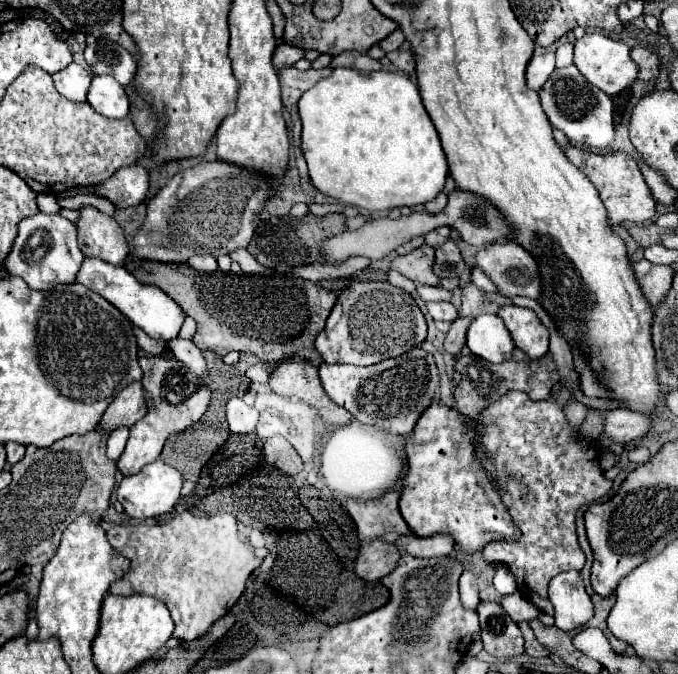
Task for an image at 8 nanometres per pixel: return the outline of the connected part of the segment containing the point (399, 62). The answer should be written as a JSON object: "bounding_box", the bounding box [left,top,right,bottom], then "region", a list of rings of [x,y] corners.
{"bounding_box":[387,50,415,74],"region":[[[395,50],[395,52],[389,52],[387,58],[389,58],[391,64],[393,64],[397,70],[401,70],[401,72],[405,72],[405,74],[415,72],[415,58],[413,58],[411,52]]]}

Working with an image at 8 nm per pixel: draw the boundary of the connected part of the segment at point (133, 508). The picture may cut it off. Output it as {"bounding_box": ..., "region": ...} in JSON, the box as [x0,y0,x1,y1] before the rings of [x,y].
{"bounding_box":[117,460,183,520],"region":[[[155,460],[155,462],[147,464],[139,474],[123,478],[123,482],[117,488],[117,500],[123,504],[125,512],[131,518],[145,520],[145,518],[163,516],[163,514],[171,512],[173,506],[177,504],[177,500],[181,498],[181,486],[183,486],[181,472],[175,470],[173,466],[165,464],[163,460]]]}

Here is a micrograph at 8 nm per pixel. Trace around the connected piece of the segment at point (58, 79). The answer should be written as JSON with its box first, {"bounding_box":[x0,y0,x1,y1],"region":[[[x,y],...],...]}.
{"bounding_box":[53,62,95,102],"region":[[[73,62],[65,70],[53,74],[53,82],[55,82],[55,88],[59,90],[59,94],[63,94],[67,100],[85,102],[93,76],[95,74],[89,68],[83,68]]]}

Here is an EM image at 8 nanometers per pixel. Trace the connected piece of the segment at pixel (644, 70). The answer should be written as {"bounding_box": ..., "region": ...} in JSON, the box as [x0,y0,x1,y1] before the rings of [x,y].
{"bounding_box":[631,46,659,80],"region":[[[635,46],[631,50],[631,58],[639,66],[637,80],[653,80],[659,74],[659,58],[651,50],[643,46]]]}

